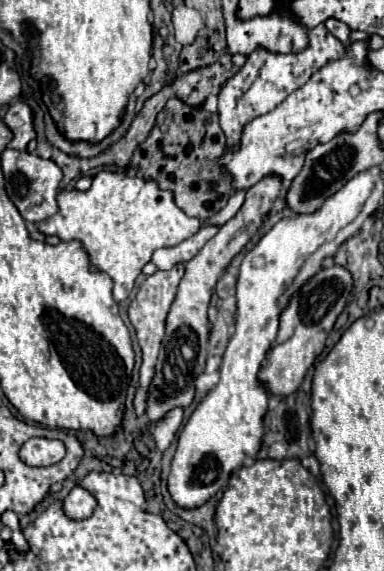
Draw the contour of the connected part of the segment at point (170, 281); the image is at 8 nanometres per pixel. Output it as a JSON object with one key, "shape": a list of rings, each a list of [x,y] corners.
{"shape":[[[175,264],[171,270],[157,270],[155,274],[147,276],[145,282],[139,286],[139,292],[137,296],[133,298],[131,306],[129,306],[129,320],[135,328],[135,334],[137,334],[137,342],[141,346],[141,352],[143,352],[143,360],[141,360],[141,368],[139,368],[139,388],[135,392],[135,398],[133,398],[133,406],[135,406],[135,414],[137,416],[143,416],[145,412],[145,402],[147,402],[147,388],[151,384],[151,376],[153,376],[153,366],[155,366],[155,360],[157,360],[157,352],[159,352],[159,344],[161,344],[161,338],[163,338],[163,320],[167,318],[167,312],[175,300],[175,292],[177,292],[177,286],[179,286],[179,280],[183,278],[183,264]]]}

